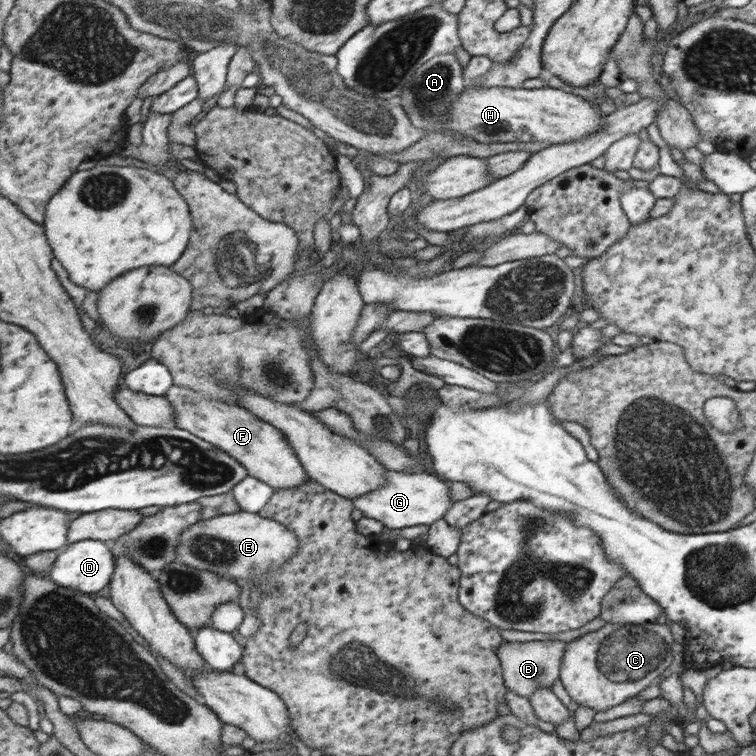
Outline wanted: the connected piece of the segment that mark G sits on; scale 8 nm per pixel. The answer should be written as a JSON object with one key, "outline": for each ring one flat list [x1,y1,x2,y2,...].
{"outline":[[384,468,385,483,367,495,353,499,355,508,363,517,379,521,383,528,405,528,417,525,431,525,444,519,453,501,449,494,449,485,437,478,430,471,411,474,389,471]]}

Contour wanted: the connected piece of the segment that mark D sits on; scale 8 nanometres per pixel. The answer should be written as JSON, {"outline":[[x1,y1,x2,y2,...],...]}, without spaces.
{"outline":[[80,540,67,545,66,551,59,555,49,575,55,584,63,588,92,595,110,586,115,571,116,557,112,553,110,543,102,540]]}

